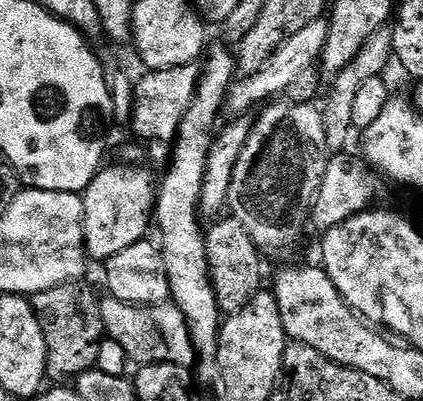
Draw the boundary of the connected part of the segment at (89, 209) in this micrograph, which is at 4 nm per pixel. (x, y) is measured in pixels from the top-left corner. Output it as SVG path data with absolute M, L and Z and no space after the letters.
M144 165L105 166L97 171L82 193L84 201L84 250L87 258L106 261L122 249L141 242L154 219L154 204L158 192L152 175Z

